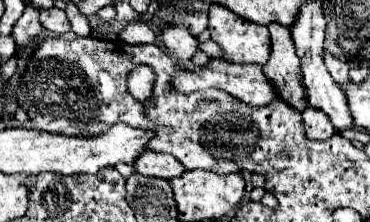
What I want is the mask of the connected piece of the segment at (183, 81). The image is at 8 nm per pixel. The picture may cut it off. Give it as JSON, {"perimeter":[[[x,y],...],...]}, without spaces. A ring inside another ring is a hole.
{"perimeter":[[[209,59],[209,63],[203,69],[183,71],[171,79],[171,89],[179,91],[179,93],[193,93],[199,89],[209,89],[209,87],[221,89],[247,105],[267,105],[277,97],[273,85],[265,77],[261,65],[233,65],[233,63],[227,63],[225,59]]]}

